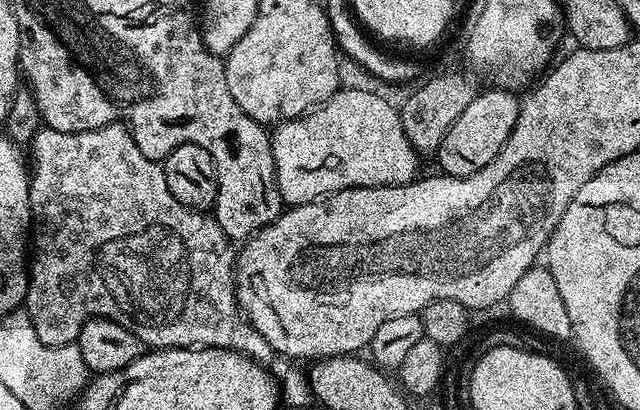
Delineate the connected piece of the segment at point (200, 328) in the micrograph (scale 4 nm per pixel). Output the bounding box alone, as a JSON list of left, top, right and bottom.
[25,123,273,365]

